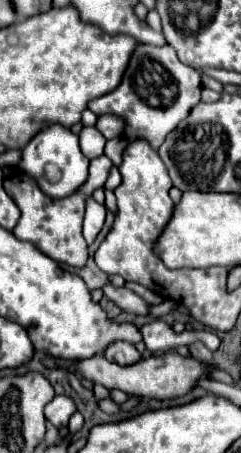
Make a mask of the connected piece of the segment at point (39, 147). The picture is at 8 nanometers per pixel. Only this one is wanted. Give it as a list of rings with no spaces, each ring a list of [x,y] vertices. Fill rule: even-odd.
[[[52,124],[52,128],[44,128],[44,132],[38,132],[22,150],[22,160],[18,164],[18,170],[32,176],[38,184],[40,190],[50,196],[50,198],[64,198],[68,194],[72,194],[84,180],[88,174],[88,158],[82,154],[80,144],[78,144],[78,136],[72,134],[68,128],[60,126],[60,124]],[[46,164],[54,164],[60,168],[62,176],[58,182],[50,182],[46,178]]]

